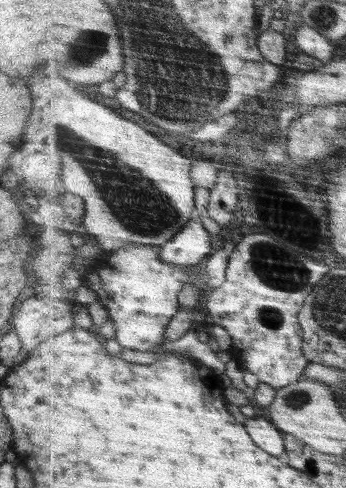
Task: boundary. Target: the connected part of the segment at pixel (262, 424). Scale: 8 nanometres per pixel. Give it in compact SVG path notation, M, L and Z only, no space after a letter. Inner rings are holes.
M265 414L248 419L248 430L258 445L276 457L286 454L285 433Z

